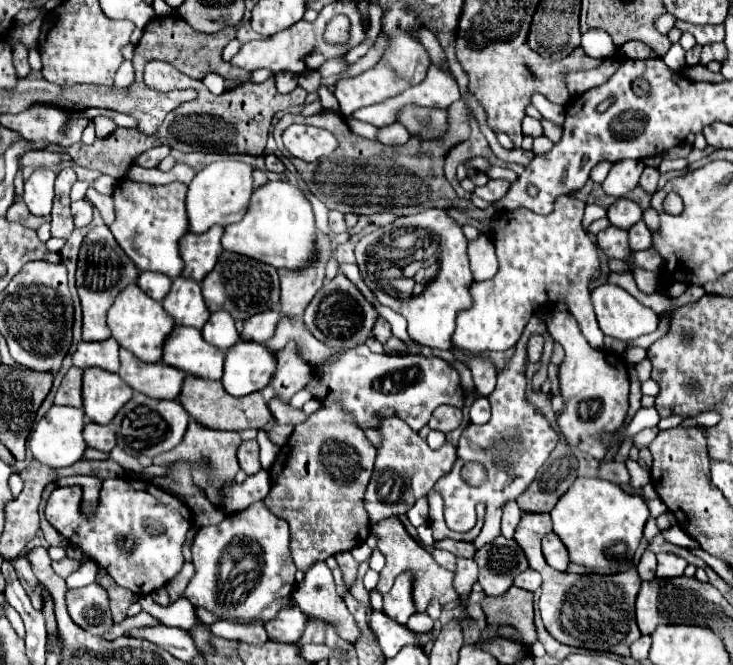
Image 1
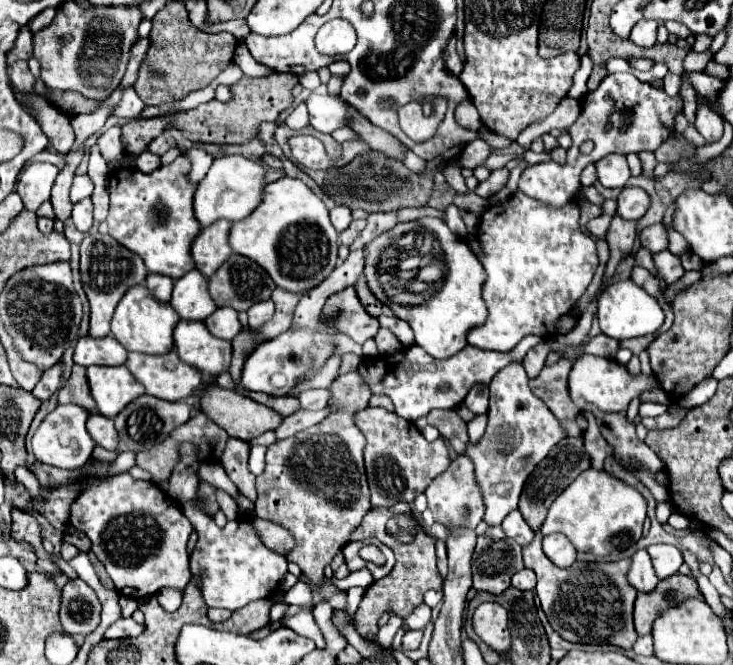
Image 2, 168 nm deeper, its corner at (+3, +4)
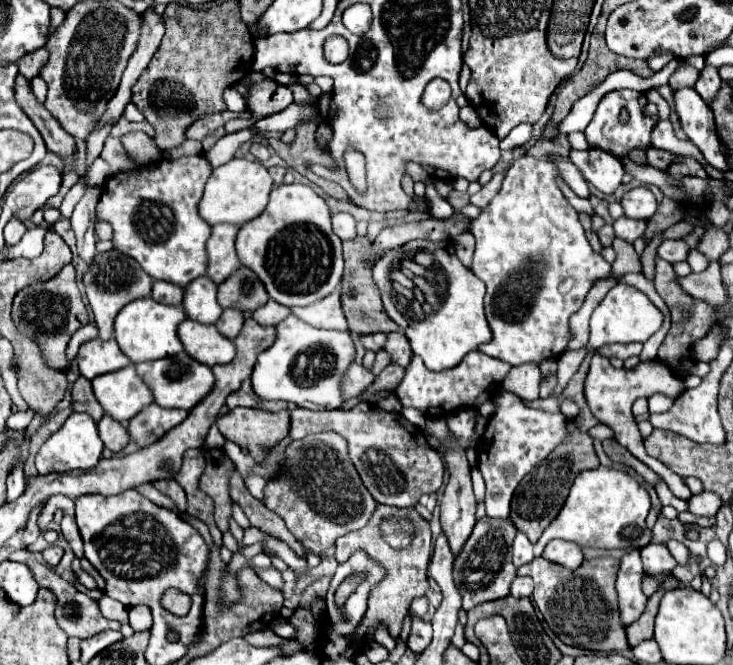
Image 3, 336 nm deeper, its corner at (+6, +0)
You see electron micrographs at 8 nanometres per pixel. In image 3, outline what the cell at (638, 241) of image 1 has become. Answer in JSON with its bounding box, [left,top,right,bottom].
[657,241,691,263]

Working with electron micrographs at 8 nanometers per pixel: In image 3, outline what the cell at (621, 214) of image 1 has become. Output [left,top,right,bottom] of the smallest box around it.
[621,187,657,221]

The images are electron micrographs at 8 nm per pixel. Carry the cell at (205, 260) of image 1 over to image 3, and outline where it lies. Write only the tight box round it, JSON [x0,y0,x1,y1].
[207,223,241,285]

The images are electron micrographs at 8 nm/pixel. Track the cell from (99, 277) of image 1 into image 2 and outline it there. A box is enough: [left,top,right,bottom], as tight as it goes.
[80,233,148,337]

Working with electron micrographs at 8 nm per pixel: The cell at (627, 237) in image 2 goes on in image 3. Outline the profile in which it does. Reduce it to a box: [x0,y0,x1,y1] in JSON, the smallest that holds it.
[615,217,647,243]

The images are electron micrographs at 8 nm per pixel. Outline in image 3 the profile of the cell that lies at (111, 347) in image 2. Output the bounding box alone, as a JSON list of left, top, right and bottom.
[77,339,129,381]

